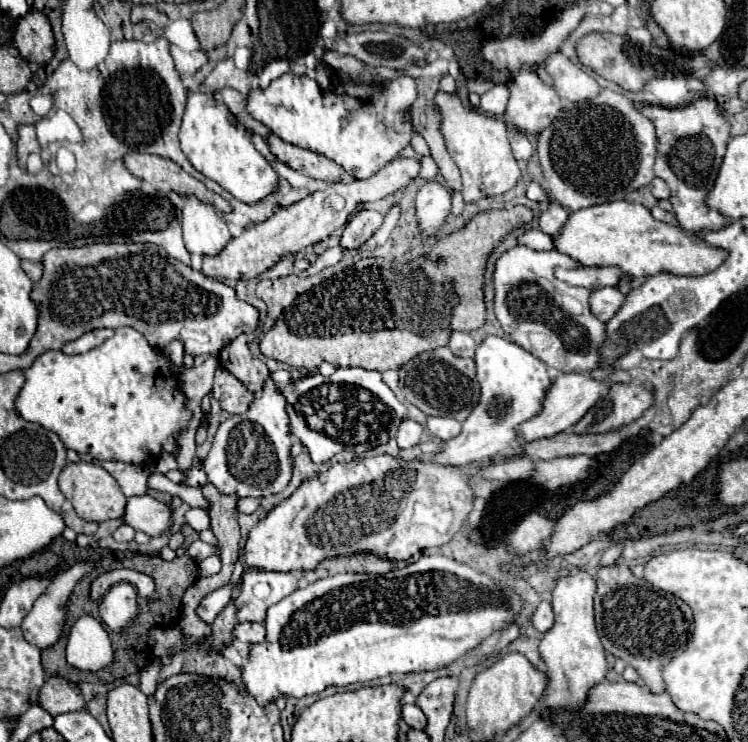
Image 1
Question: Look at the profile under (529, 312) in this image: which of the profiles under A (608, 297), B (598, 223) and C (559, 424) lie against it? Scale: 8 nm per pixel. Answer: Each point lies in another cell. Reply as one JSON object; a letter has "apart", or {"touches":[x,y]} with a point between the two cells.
{"A":{"touches":[591,309]},"B":{"touches":[569,256]},"C":{"touches":[572,372]}}

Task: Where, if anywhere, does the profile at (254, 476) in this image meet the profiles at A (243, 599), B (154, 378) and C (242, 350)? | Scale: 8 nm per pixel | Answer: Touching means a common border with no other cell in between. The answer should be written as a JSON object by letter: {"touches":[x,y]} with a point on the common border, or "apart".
{"A":"apart","B":"apart","C":{"touches":[262,385]}}

